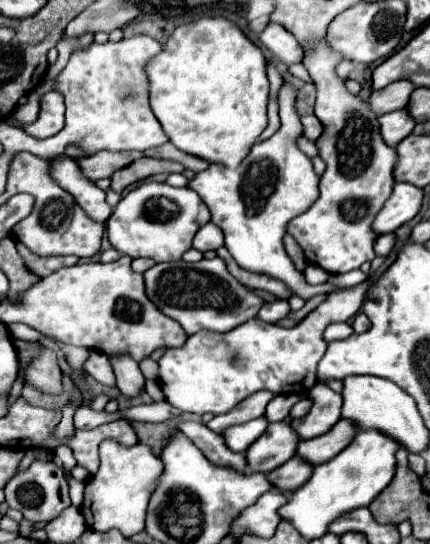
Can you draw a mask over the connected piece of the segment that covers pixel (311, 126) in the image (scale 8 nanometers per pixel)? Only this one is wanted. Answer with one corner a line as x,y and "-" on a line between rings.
305,115
303,117
303,127
305,127
305,137
311,139
311,141
319,139
321,133
323,133
323,125
315,115

